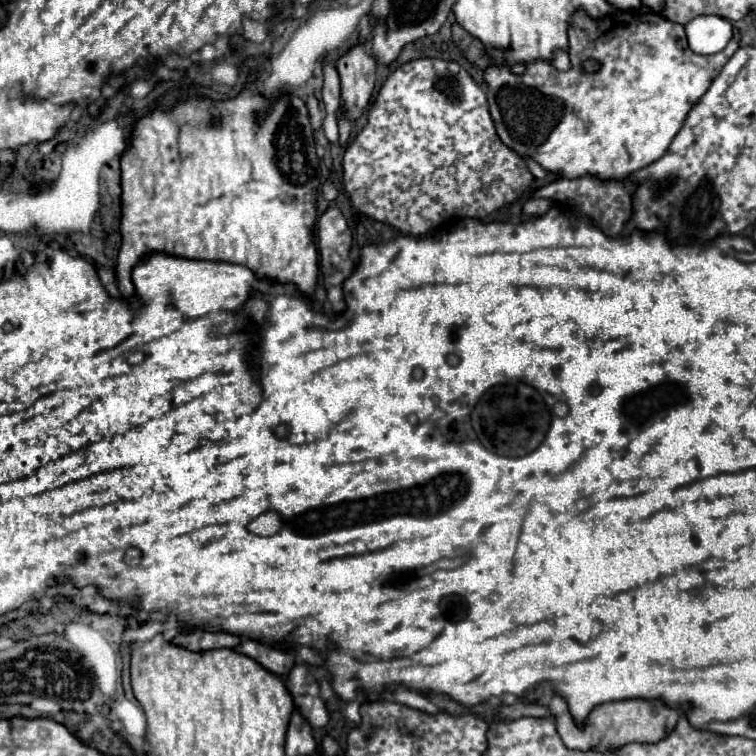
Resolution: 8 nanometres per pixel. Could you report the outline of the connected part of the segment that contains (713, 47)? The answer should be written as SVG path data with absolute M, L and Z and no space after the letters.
M701 15L687 27L689 47L699 55L713 55L721 51L733 37L733 25L717 15Z

